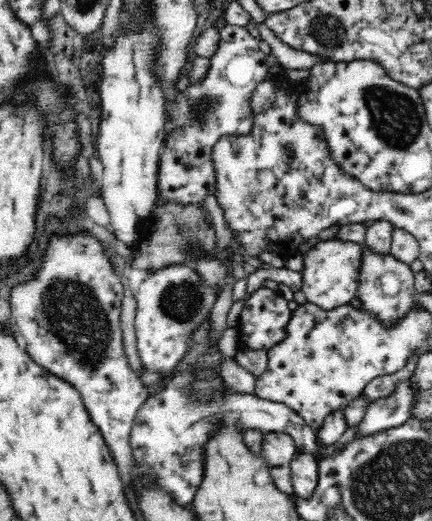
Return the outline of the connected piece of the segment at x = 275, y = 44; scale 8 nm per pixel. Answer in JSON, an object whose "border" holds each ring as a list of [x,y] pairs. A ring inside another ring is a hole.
{"border":[[[253,19],[250,24],[256,25],[261,39],[268,43],[272,53],[275,53],[277,64],[281,66],[283,70],[286,69],[304,69],[309,70],[313,65],[325,62],[324,59],[317,57],[316,55],[310,55],[305,51],[298,51],[292,49],[289,45],[281,42],[281,39],[267,27],[266,23],[256,24]]]}

